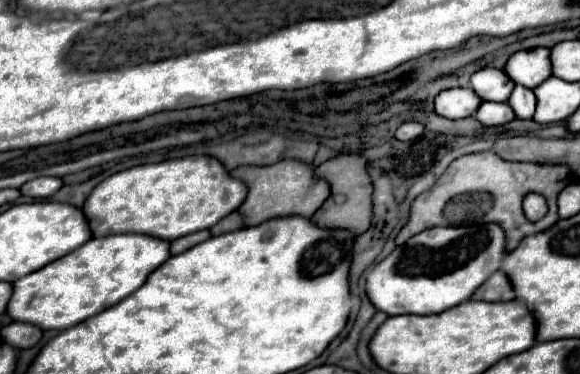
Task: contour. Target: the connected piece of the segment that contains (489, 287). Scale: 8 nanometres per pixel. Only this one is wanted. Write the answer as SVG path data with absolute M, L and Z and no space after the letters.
M496 271L490 277L490 283L486 281L472 295L472 299L478 299L478 301L512 301L514 299L514 289L510 285L510 279L502 271Z

